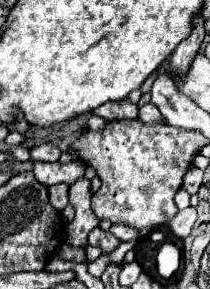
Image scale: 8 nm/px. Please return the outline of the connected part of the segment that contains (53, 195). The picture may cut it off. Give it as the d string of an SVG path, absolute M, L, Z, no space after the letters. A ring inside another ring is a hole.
M54 184L48 188L50 194L50 204L62 212L68 206L68 184Z

